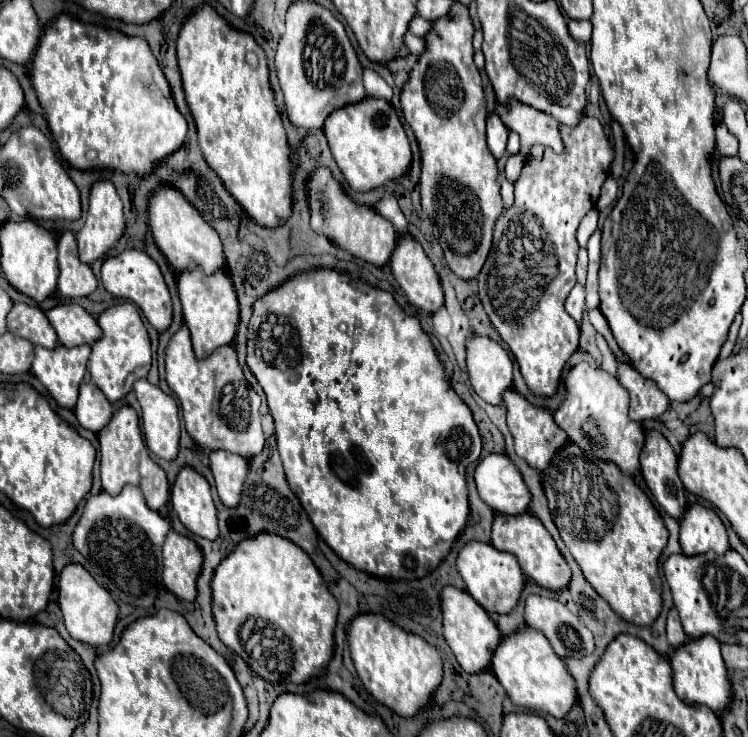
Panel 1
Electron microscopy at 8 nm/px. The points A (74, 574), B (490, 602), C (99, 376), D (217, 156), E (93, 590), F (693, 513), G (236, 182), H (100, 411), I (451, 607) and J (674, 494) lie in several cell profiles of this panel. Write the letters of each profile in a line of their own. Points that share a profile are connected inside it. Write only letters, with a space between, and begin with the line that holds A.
A E
B
C
D G
F
H
I
J

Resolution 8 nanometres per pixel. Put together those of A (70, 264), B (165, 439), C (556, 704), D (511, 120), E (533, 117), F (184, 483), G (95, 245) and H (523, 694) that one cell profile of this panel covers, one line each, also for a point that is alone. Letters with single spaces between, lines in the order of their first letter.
A
B
C H
D E
F
G

